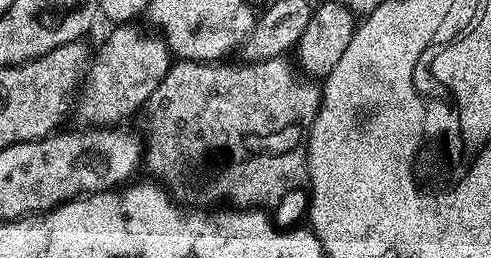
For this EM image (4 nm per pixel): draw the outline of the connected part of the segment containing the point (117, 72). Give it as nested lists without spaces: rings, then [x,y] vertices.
[[[139,24],[112,25],[111,35],[100,44],[96,54],[94,51],[77,94],[77,110],[79,106],[79,118],[83,121],[80,123],[91,128],[122,123],[119,122],[122,118],[146,107],[149,96],[153,96],[153,88],[157,88],[169,72],[173,55],[166,42],[158,33],[135,25]]]

